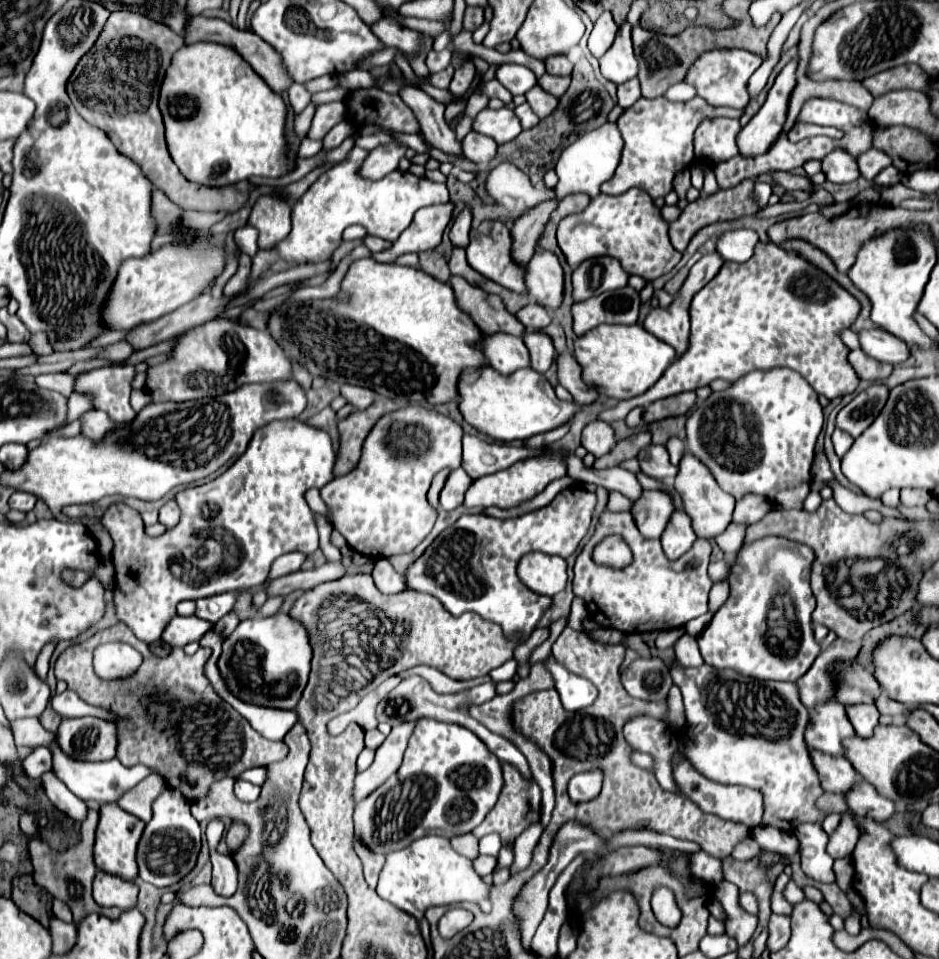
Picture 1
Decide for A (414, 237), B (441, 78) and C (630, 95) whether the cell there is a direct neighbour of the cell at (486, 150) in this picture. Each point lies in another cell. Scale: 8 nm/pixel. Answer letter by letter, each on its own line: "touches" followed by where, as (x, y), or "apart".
A: apart
B: apart
C: apart

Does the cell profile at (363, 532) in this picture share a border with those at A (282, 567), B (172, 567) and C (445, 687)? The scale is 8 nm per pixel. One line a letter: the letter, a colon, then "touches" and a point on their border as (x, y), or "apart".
A: apart
B: touches (328, 482)
C: apart

